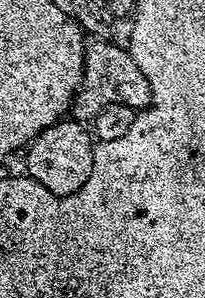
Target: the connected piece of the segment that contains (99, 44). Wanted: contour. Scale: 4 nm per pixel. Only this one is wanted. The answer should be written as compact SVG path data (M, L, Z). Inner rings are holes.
M89 38L85 41L85 65L81 84L77 87L71 105L72 119L82 122L92 121L103 106L131 106L135 110L144 110L152 103L151 88L143 70L135 66L128 47L112 44L109 38Z

